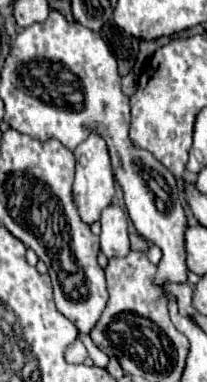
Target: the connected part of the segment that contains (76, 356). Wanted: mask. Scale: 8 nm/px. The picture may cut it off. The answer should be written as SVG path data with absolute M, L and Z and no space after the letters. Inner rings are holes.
M78 338L76 342L72 342L72 344L68 346L66 354L64 354L64 360L66 360L68 364L82 364L86 358L88 358L88 352L86 352L86 348L84 348L84 344L82 344L80 338Z

